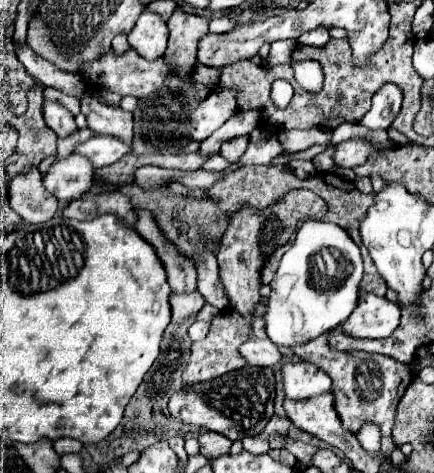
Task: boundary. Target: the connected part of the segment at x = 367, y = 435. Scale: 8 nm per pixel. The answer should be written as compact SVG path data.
M365 424L361 428L361 432L357 434L357 440L361 442L361 446L371 452L371 454L381 454L381 446L379 446L379 440L381 440L381 432L375 424Z

